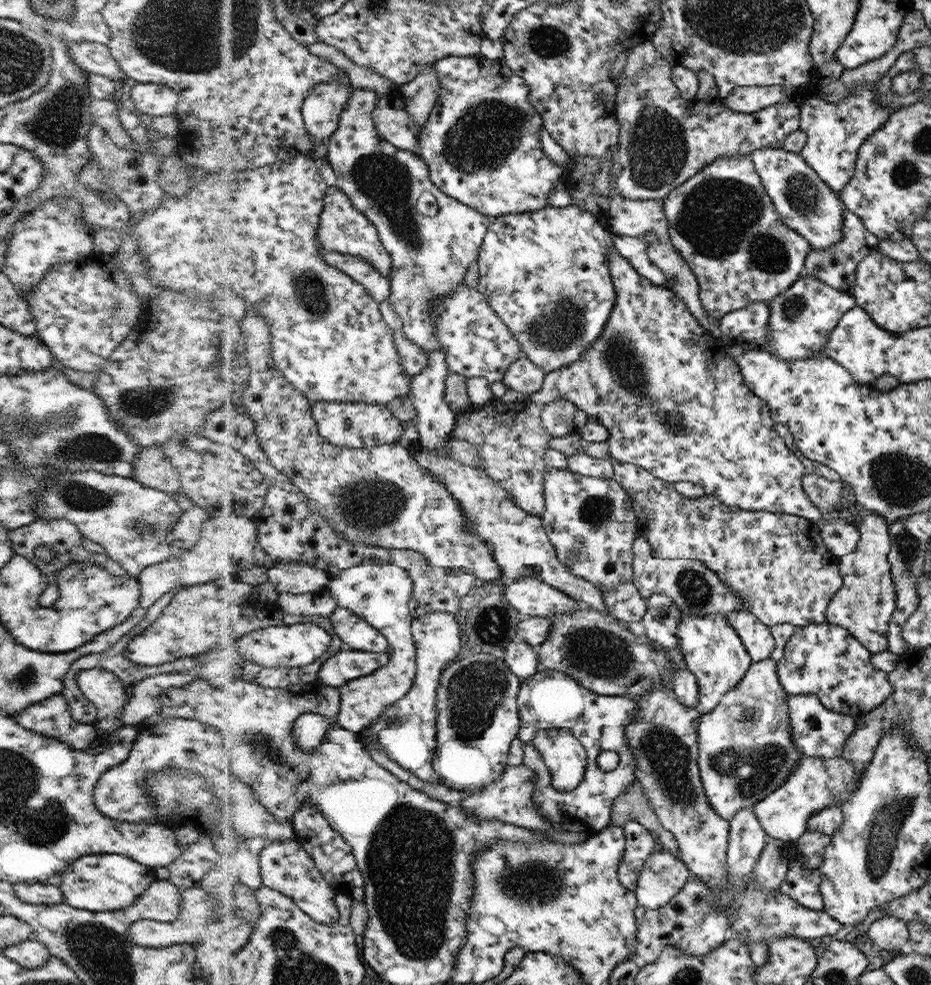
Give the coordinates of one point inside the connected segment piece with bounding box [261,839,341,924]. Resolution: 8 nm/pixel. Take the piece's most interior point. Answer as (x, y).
(286, 866)

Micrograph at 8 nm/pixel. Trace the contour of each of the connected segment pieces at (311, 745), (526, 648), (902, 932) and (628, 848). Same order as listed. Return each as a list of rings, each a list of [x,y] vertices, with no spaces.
[[[309,712],[303,714],[294,727],[299,745],[308,753],[314,752],[325,744],[325,738],[333,728],[333,722],[323,714]]]
[[[518,639],[508,644],[503,660],[522,682],[536,674],[540,668],[540,658],[536,648],[530,646],[529,643],[520,642]]]
[[[882,916],[872,922],[867,933],[870,940],[882,950],[900,951],[910,938],[908,924],[892,916]]]
[[[629,820],[625,830],[625,855],[616,872],[618,880],[624,886],[633,888],[648,857],[658,850],[657,838],[635,820]]]

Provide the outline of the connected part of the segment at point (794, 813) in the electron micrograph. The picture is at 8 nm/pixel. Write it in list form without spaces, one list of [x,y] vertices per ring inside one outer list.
[[[802,755],[797,762],[797,769],[786,777],[784,784],[751,808],[769,838],[790,844],[809,833],[809,821],[817,812],[849,801],[860,786],[857,782],[859,776],[855,766],[842,756],[818,758]]]

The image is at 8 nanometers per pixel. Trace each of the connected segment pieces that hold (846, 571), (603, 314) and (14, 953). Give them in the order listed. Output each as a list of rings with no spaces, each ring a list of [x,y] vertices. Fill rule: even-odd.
[[[838,508],[831,518],[838,516],[854,523],[861,537],[854,552],[841,556],[840,571],[844,576],[844,584],[830,601],[828,623],[845,627],[872,653],[886,651],[889,622],[896,608],[896,595],[887,559],[891,547],[890,524],[882,515],[860,510],[849,512],[845,508]]]
[[[572,203],[562,208],[548,206],[534,212],[495,217],[492,219],[492,224],[485,234],[480,258],[477,260],[480,277],[476,289],[486,295],[489,305],[493,307],[505,322],[505,325],[518,338],[521,343],[521,355],[526,359],[530,359],[530,362],[536,364],[544,372],[554,372],[554,370],[560,370],[566,368],[566,366],[573,365],[574,362],[582,358],[585,350],[591,349],[590,345],[593,345],[600,338],[602,332],[604,332],[606,321],[609,320],[609,314],[612,313],[613,306],[616,305],[617,300],[616,287],[613,286],[612,271],[610,271],[610,256],[615,245],[612,231],[603,221],[603,217],[592,214],[584,207],[579,207]]]
[[[33,935],[20,944],[5,946],[2,954],[11,958],[24,968],[40,968],[44,966],[51,957],[47,946]]]

